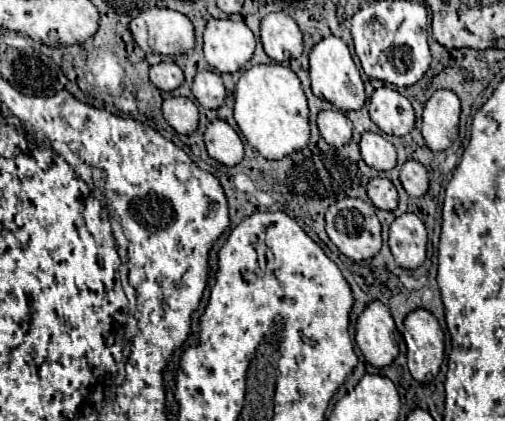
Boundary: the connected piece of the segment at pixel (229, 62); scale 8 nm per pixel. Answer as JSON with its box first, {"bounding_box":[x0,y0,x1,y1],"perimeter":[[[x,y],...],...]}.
{"bounding_box":[204,20,256,72],"perimeter":[[[210,20],[204,32],[206,62],[218,72],[236,72],[252,56],[256,38],[244,22]]]}

